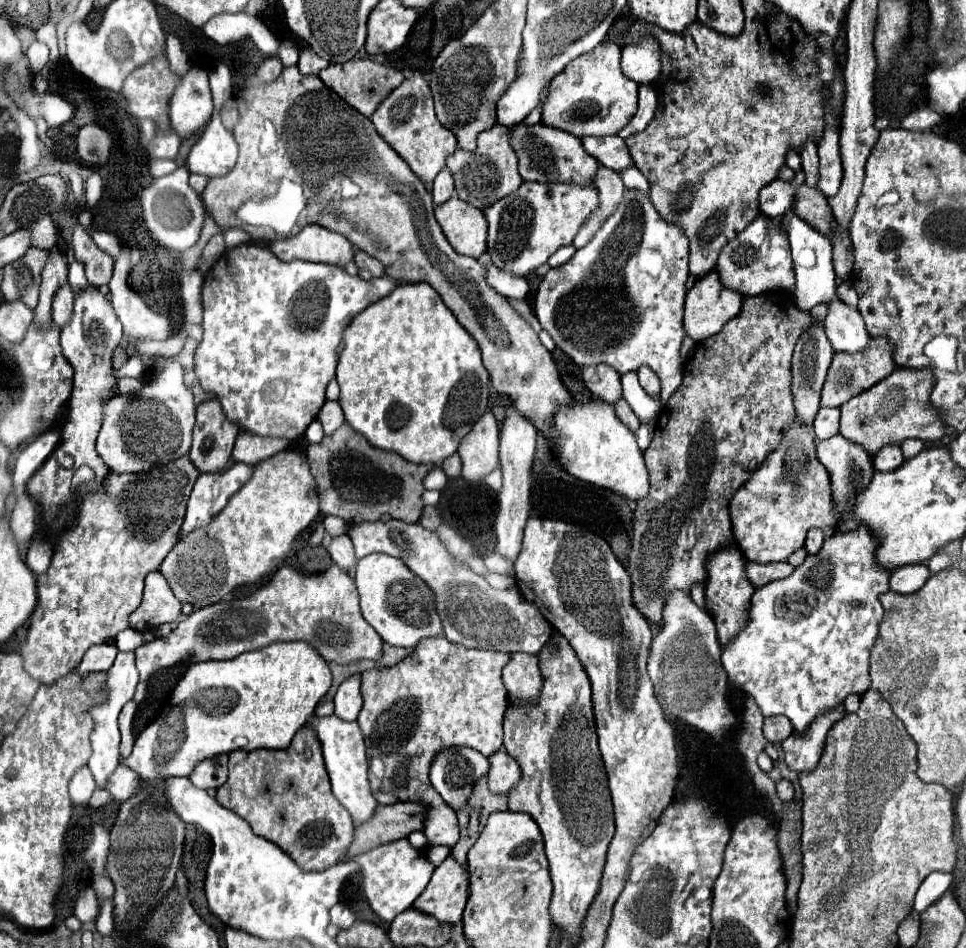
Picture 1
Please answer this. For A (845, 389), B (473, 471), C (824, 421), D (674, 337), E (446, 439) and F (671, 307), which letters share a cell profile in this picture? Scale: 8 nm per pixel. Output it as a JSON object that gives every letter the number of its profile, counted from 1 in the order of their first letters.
{"A":1,"B":2,"C":3,"D":4,"E":5,"F":4}

